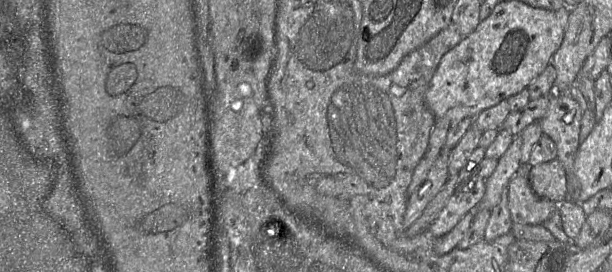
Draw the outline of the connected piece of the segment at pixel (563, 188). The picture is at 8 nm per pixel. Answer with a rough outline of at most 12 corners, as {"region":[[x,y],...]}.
{"region":[[558,159],[532,166],[536,195],[561,203],[567,176]]}

